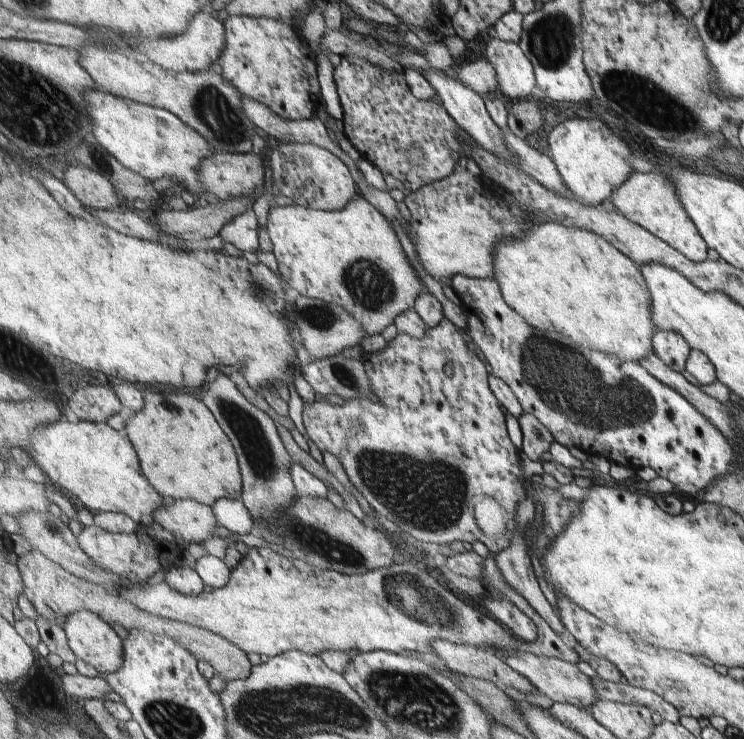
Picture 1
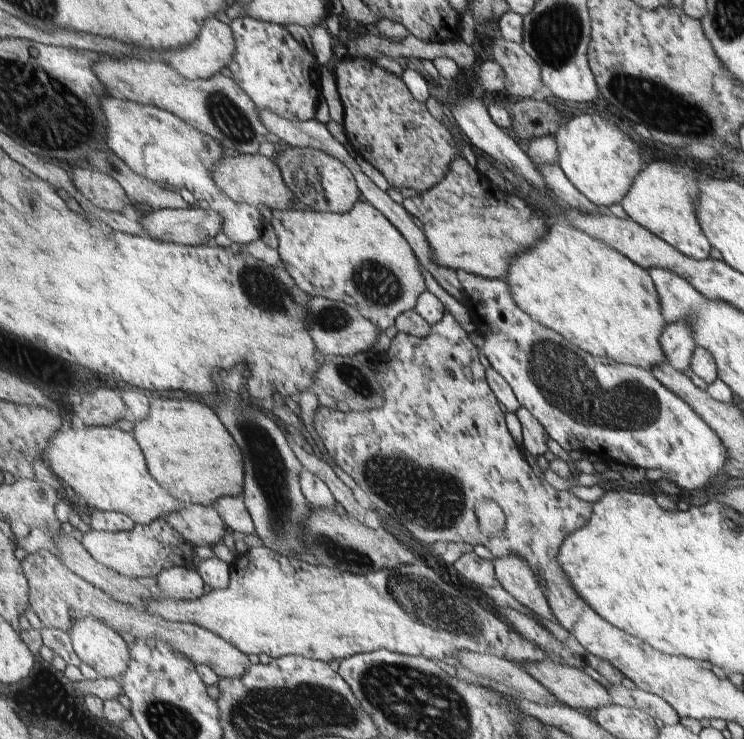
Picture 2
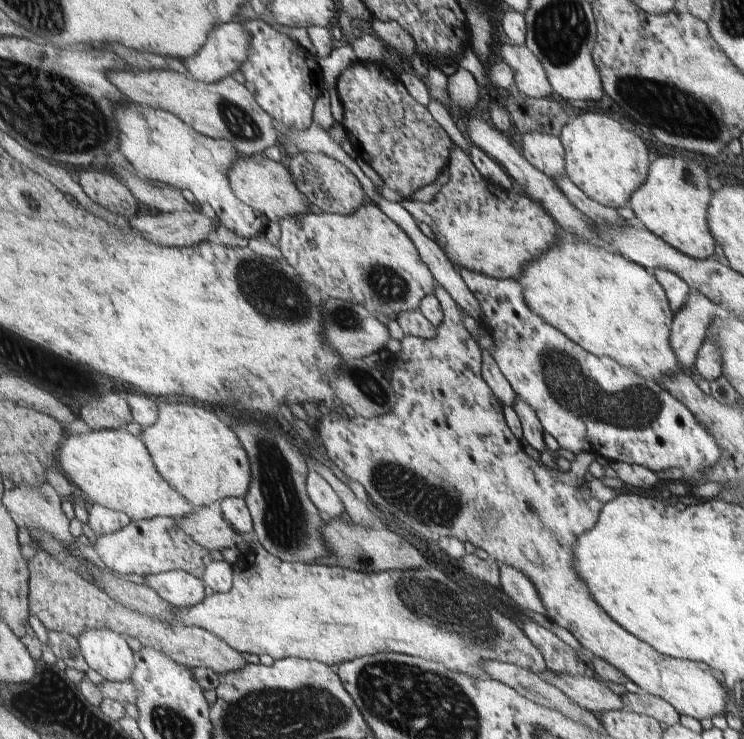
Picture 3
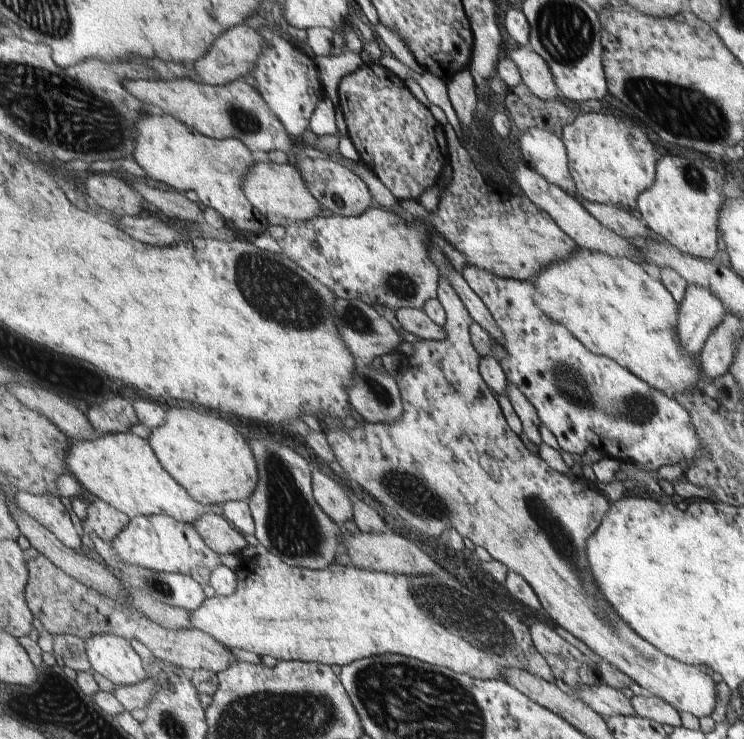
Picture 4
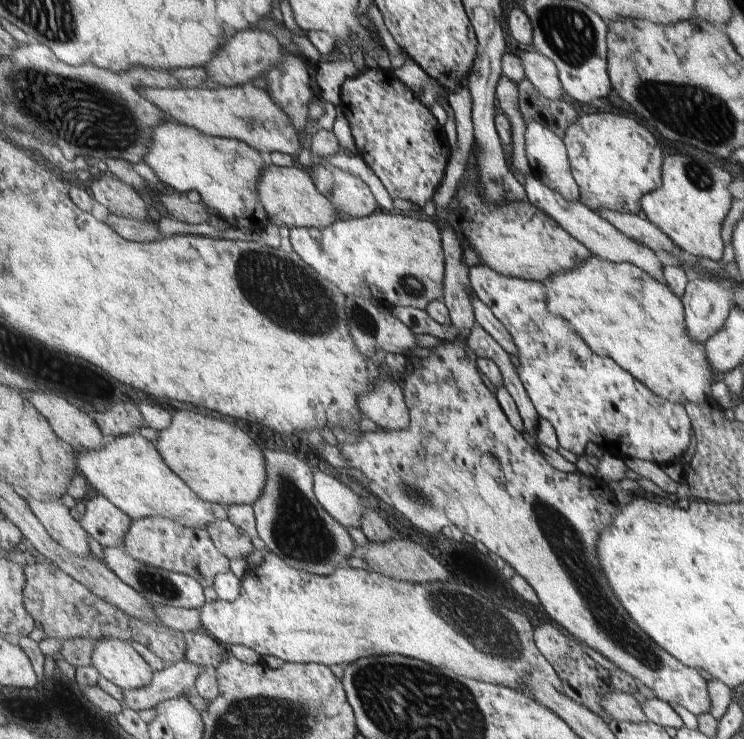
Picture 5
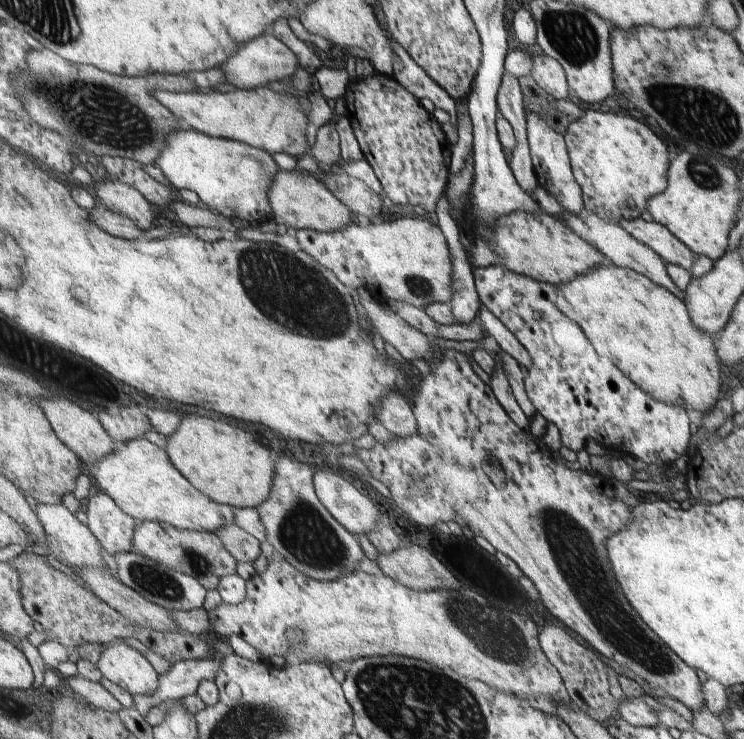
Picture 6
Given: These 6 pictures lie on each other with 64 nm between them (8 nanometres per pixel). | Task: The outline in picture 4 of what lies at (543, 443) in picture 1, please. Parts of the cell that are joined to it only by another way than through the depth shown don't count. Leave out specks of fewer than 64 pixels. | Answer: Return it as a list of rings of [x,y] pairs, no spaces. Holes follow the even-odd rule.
[[[508,380],[508,397],[512,400],[513,406],[517,414],[521,417],[524,432],[528,443],[534,448],[538,446],[542,440],[540,426],[542,420],[538,415],[538,410],[535,405],[525,396],[525,393],[517,386]]]

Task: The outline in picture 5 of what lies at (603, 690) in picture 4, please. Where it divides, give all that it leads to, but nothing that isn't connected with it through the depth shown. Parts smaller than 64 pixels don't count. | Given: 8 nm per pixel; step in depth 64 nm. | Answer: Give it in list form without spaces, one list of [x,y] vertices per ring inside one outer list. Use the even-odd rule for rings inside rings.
[[[613,690],[602,698],[602,707],[608,719],[615,718],[620,721],[632,723],[646,723],[651,721],[644,706],[637,698],[629,693]]]

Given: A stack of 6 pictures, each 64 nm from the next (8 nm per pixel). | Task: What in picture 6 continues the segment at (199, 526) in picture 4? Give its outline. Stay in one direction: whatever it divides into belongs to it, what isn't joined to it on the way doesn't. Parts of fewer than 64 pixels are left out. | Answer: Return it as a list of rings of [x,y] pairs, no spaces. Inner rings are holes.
[[[232,525],[218,532],[222,541],[226,544],[238,561],[255,562],[263,552],[261,552],[260,540],[239,526]]]

